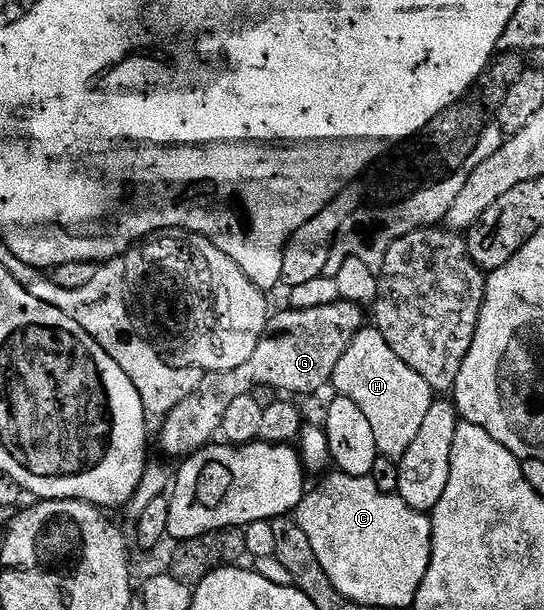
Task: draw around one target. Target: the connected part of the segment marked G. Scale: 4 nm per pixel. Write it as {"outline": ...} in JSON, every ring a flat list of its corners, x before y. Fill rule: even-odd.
{"outline":[[338,301,331,305,319,305,316,309,284,309,272,316,265,330,265,335,255,345,255,353,251,358,243,361,236,369,230,371,211,371,201,376,199,389,191,393,191,397,183,397,175,409,164,416,165,428,161,431,161,447,169,455,181,455,188,457,194,451,200,451,202,447,208,447,214,442,213,434,217,435,223,425,223,417,230,408,231,401,235,397,252,395,257,391,256,387,274,387,277,391,286,391,286,396,313,395,320,387,328,388,333,378,335,365,339,365,339,357,347,353,351,341,361,332,363,320,361,320,360,306,344,301]]}

